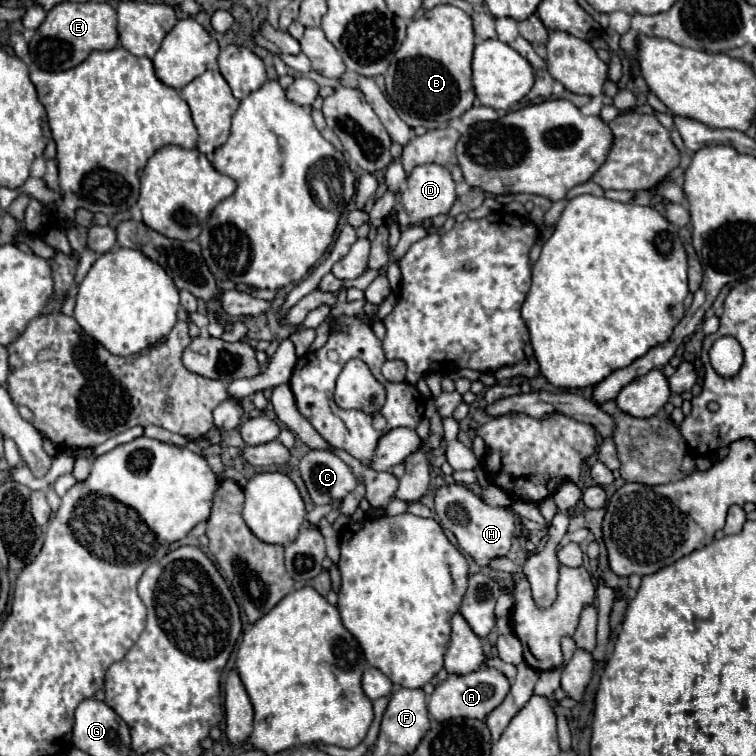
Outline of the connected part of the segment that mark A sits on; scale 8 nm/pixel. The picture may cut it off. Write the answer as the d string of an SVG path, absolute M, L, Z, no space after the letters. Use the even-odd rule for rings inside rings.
M482 666L480 670L476 670L468 676L448 676L446 682L436 686L434 694L430 696L428 710L430 710L430 716L436 722L444 722L444 720L450 720L450 718L484 720L504 700L508 690L510 690L510 682L502 672Z

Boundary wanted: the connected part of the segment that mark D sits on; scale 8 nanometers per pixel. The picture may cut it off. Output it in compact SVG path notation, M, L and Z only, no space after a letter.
M422 164L416 166L408 176L408 190L402 192L396 202L396 216L400 226L410 226L426 218L434 218L438 214L448 214L454 202L456 202L456 184L452 180L452 174L440 164Z

